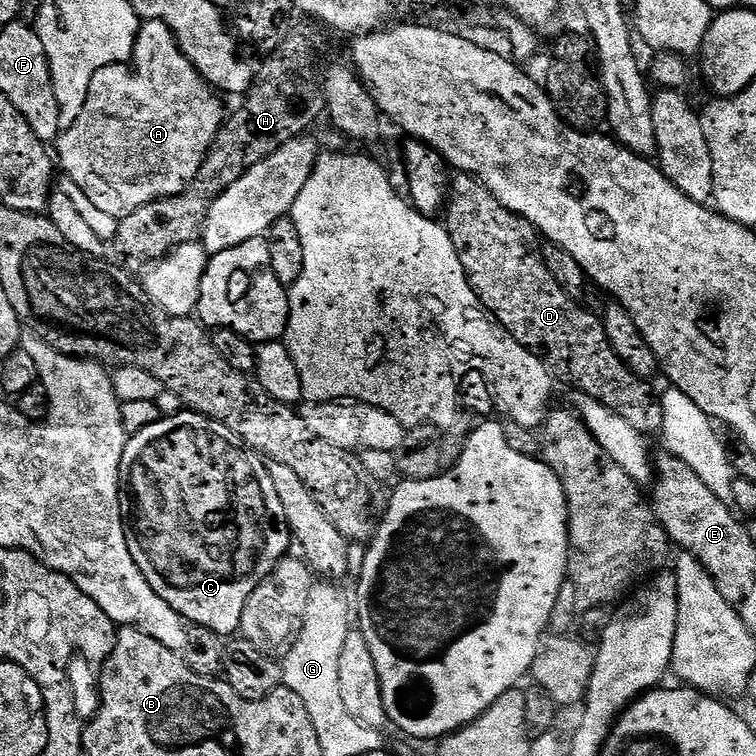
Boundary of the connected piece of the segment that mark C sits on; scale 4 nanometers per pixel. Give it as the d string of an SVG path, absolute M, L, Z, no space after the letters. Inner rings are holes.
M185 410L177 412L174 416L161 415L160 420L146 426L146 430L133 432L129 435L128 444L124 447L122 454L120 483L126 486L127 499L128 496L132 499L132 508L130 504L130 535L128 537L130 554L142 570L146 582L150 582L153 590L179 616L183 616L189 625L209 628L225 638L239 633L242 610L246 610L246 602L250 598L250 594L254 594L254 590L258 590L260 583L276 569L278 562L289 555L291 548L288 547L293 547L294 544L294 537L286 518L286 510L282 510L278 490L274 490L274 478L270 478L265 457L250 447L241 436L234 434L234 430L230 430L230 426L212 420L208 416L203 416L195 410Z

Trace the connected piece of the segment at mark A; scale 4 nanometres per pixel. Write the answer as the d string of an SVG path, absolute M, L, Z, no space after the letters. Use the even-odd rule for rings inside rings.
M144 20L140 26L140 33L136 36L136 45L132 51L130 63L112 64L109 68L98 70L98 74L94 74L94 78L90 82L90 94L86 98L86 106L82 106L82 114L78 114L78 118L69 128L61 131L58 137L58 145L60 144L60 156L58 152L59 167L61 164L64 167L65 174L74 183L81 184L84 187L84 192L88 195L90 202L89 205L93 209L110 214L116 220L121 221L124 217L134 214L134 210L138 210L138 206L146 206L155 200L173 196L182 190L186 190L186 186L190 186L190 182L198 174L202 162L208 157L214 138L220 132L220 128L224 125L226 119L224 104L215 95L217 93L213 86L201 76L200 71L189 60L187 53L181 47L180 41L176 39L172 27L162 20Z

